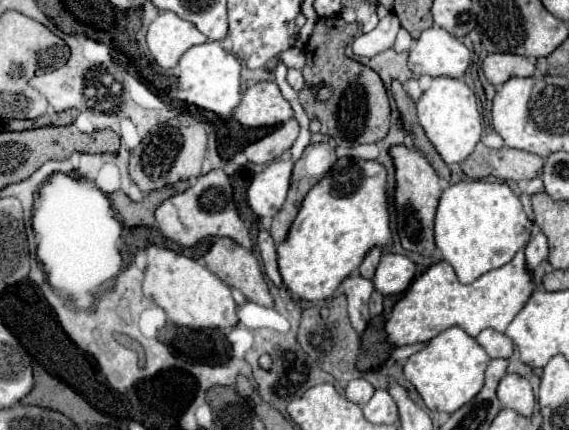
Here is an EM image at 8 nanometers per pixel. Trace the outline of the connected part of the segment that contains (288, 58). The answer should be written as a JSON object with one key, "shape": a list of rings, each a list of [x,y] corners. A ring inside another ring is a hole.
{"shape":[[[289,47],[287,51],[281,51],[281,53],[277,55],[277,59],[279,59],[283,65],[295,67],[295,69],[301,69],[301,67],[305,65],[305,55],[303,55],[303,51],[297,49],[297,47]]]}

